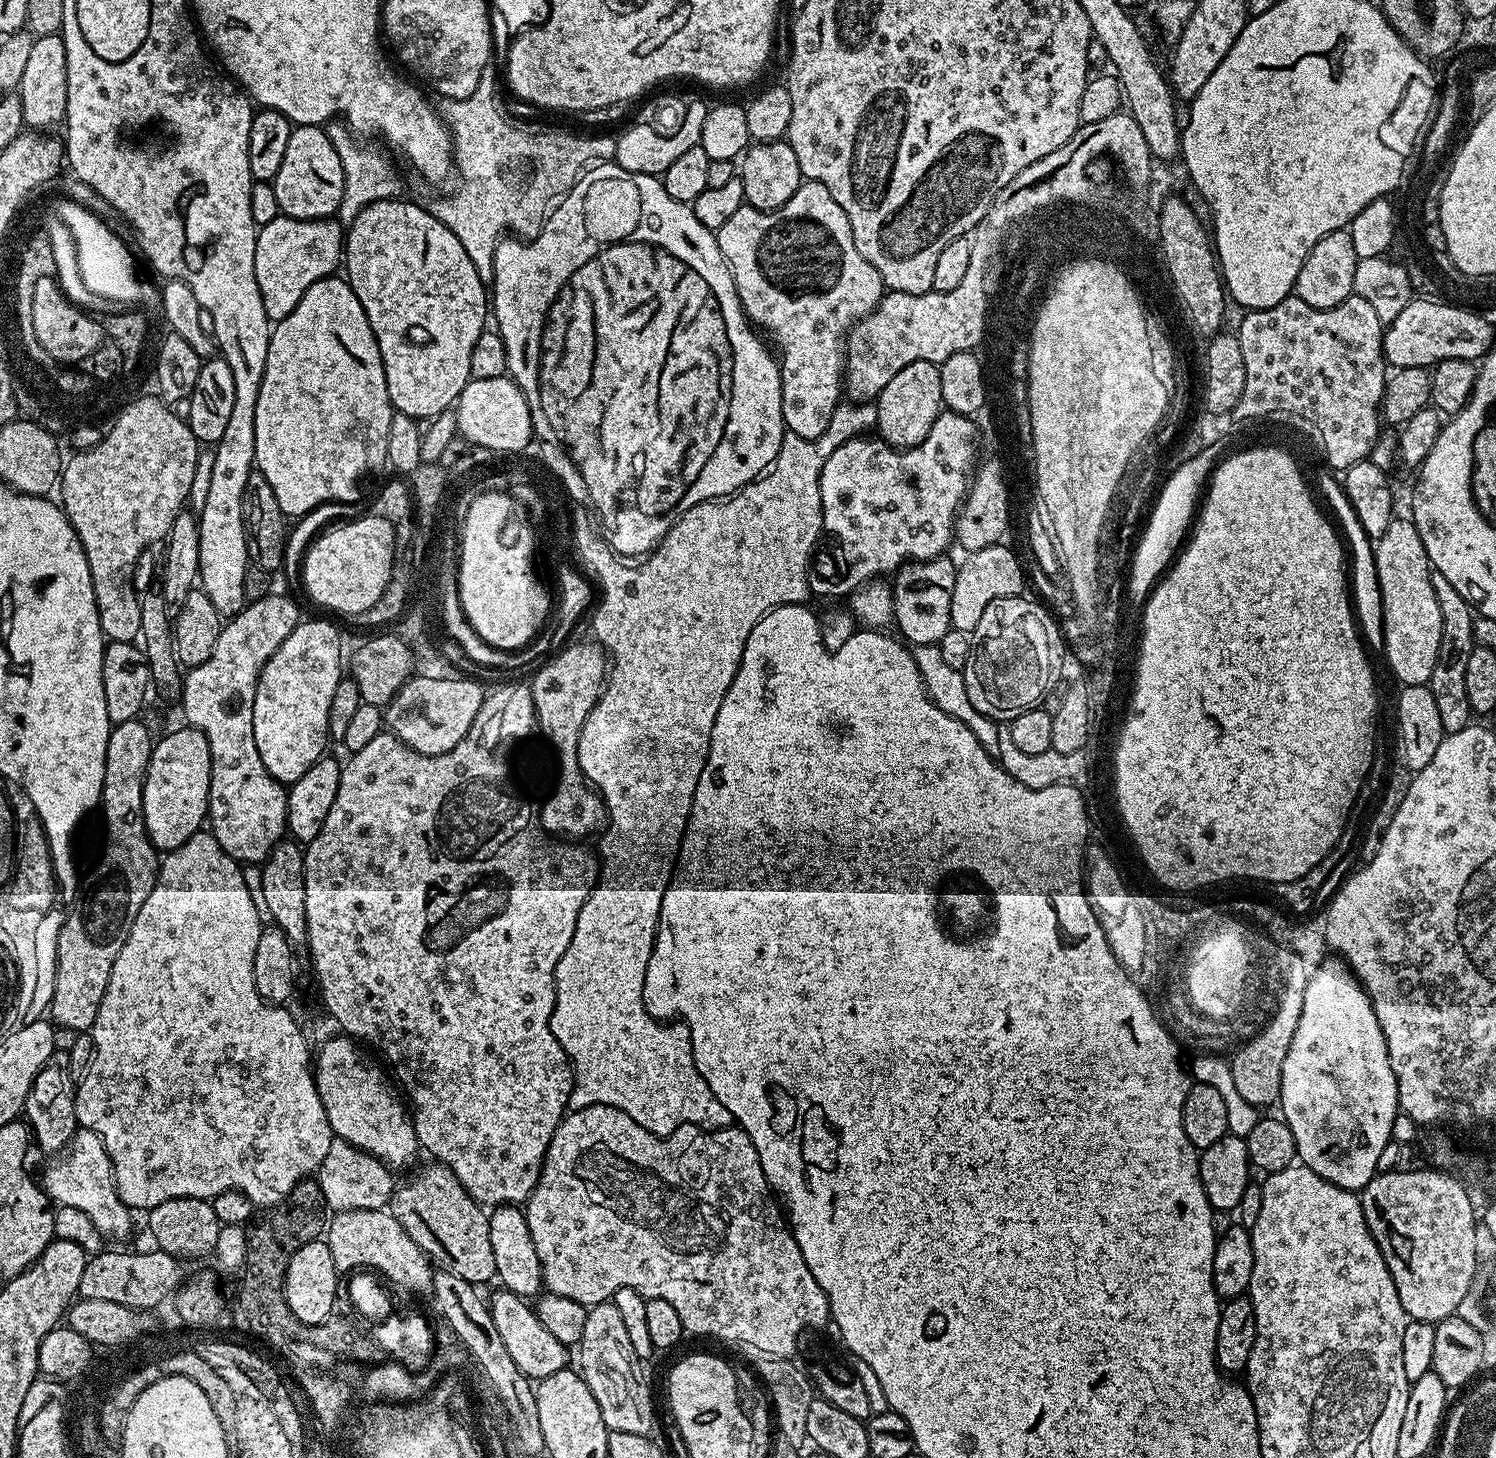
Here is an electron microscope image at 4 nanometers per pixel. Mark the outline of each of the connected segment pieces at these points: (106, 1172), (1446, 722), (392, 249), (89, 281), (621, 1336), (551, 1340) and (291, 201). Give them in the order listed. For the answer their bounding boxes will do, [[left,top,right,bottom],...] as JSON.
[[42,1127,133,1240],[1428,571,1474,733],[342,198,490,418],[52,196,136,302],[578,1302,656,1436],[490,1290,569,1382],[270,124,344,220]]

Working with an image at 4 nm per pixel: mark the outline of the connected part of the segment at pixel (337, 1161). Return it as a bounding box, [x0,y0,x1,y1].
[316,1138,396,1213]

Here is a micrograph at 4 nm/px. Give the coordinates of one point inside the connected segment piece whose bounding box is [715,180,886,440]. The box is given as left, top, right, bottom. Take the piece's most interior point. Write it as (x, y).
(796, 271)

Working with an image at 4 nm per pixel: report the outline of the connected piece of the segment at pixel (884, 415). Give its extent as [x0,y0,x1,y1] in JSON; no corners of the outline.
[874,360,944,450]

